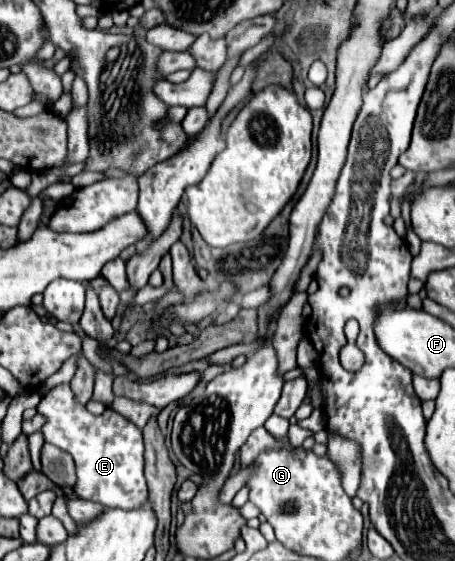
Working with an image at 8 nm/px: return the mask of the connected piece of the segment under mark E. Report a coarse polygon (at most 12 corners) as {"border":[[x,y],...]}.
{"border":[[68,384],[38,404],[46,442],[72,454],[80,498],[146,506],[142,430],[100,416]]}

